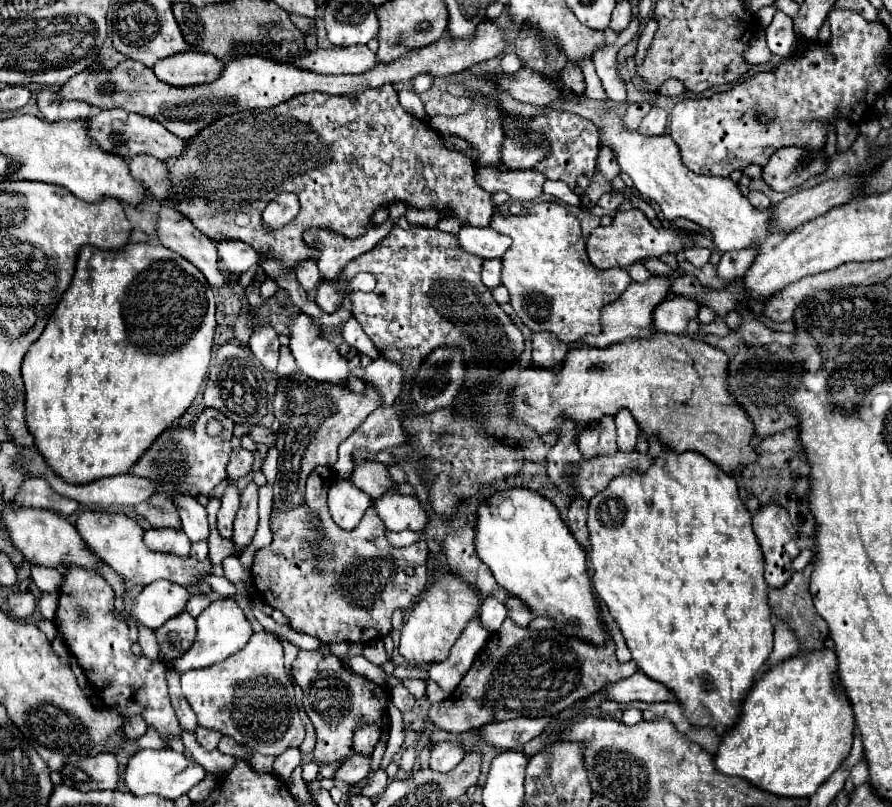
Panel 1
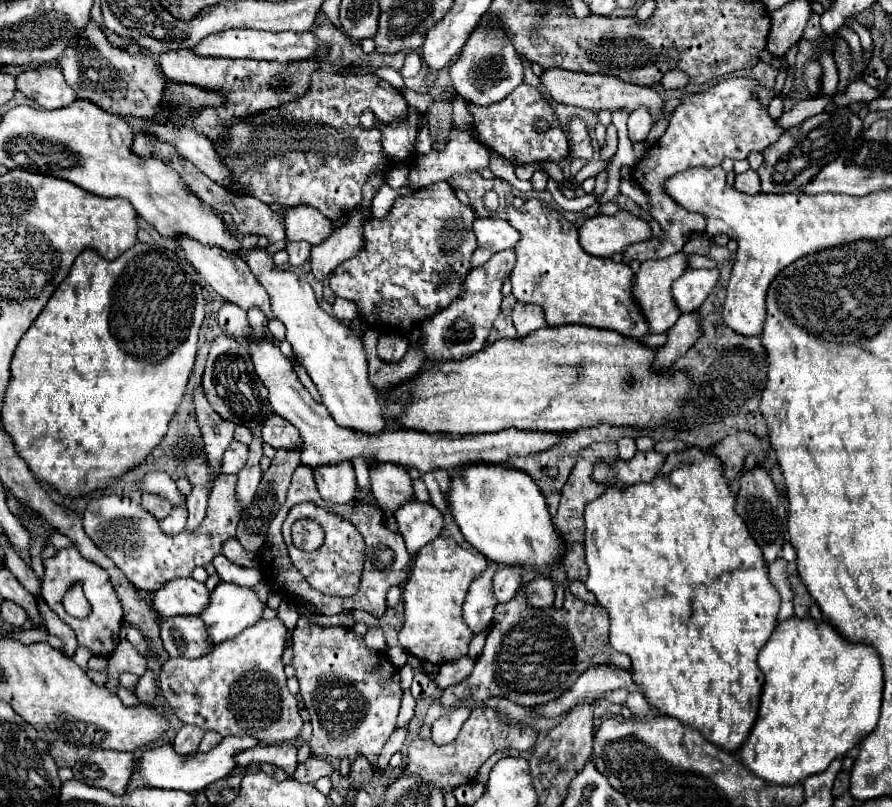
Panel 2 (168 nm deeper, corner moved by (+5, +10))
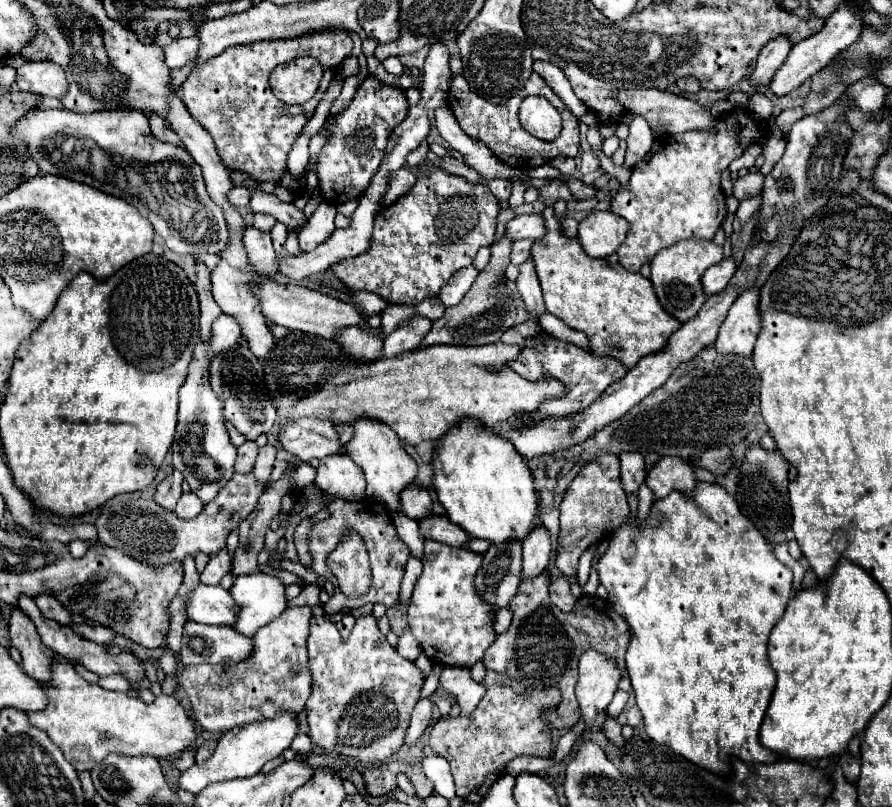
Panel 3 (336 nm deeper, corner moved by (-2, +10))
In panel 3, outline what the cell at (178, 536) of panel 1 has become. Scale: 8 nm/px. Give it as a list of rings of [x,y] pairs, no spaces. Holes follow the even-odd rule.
[[[188,492],[188,494],[182,494],[182,498],[178,500],[176,514],[178,514],[180,518],[184,518],[184,520],[190,520],[190,518],[194,518],[194,516],[200,514],[202,506],[204,506],[204,504],[200,502],[200,498],[198,498],[194,492]]]

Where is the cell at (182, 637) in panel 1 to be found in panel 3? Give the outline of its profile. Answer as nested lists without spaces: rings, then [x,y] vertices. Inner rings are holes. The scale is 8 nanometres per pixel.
[[[184,624],[180,664],[238,664],[248,656],[252,656],[252,636],[236,632],[232,626]]]

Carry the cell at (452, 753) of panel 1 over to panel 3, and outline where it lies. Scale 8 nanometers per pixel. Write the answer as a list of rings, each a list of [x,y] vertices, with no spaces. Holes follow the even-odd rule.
[[[444,668],[442,676],[440,676],[440,686],[444,690],[448,690],[456,702],[460,704],[464,714],[470,714],[478,702],[482,700],[486,688],[478,682],[472,680],[470,670],[468,668]]]

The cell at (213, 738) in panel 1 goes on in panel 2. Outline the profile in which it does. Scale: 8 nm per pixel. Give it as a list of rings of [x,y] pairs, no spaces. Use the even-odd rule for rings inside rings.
[[[185,724],[179,732],[177,732],[177,736],[175,736],[175,740],[173,740],[173,746],[175,746],[175,750],[179,752],[179,754],[193,754],[193,752],[197,752],[197,748],[199,748],[199,744],[201,744],[201,736],[205,734],[205,730],[203,728],[199,728],[199,726],[195,726],[195,724]]]

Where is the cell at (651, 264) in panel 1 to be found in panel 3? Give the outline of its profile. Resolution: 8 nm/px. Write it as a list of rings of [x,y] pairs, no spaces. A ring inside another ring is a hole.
[[[734,110],[726,118],[720,118],[716,124],[716,132],[682,132],[668,138],[656,138],[650,154],[632,168],[630,182],[626,186],[618,188],[618,194],[614,196],[610,210],[618,216],[622,216],[628,224],[628,236],[616,250],[620,256],[620,264],[630,272],[640,272],[642,264],[648,264],[660,250],[670,248],[672,244],[686,240],[686,238],[704,238],[712,240],[716,230],[722,226],[726,216],[726,196],[720,190],[720,174],[728,168],[728,164],[742,156],[742,152],[756,144],[764,132],[760,132],[758,122],[752,118],[746,110]]]

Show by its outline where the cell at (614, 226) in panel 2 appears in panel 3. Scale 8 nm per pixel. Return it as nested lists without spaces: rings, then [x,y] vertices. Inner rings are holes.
[[[590,212],[578,226],[578,242],[592,258],[606,258],[616,252],[628,234],[628,222],[614,212]]]

